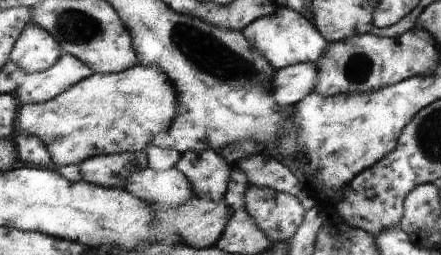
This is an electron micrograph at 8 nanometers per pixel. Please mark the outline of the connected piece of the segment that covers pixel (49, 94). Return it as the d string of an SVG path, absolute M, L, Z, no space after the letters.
M64 54L60 62L45 72L25 74L16 95L26 106L48 102L66 93L71 87L92 77L96 71L76 55Z

